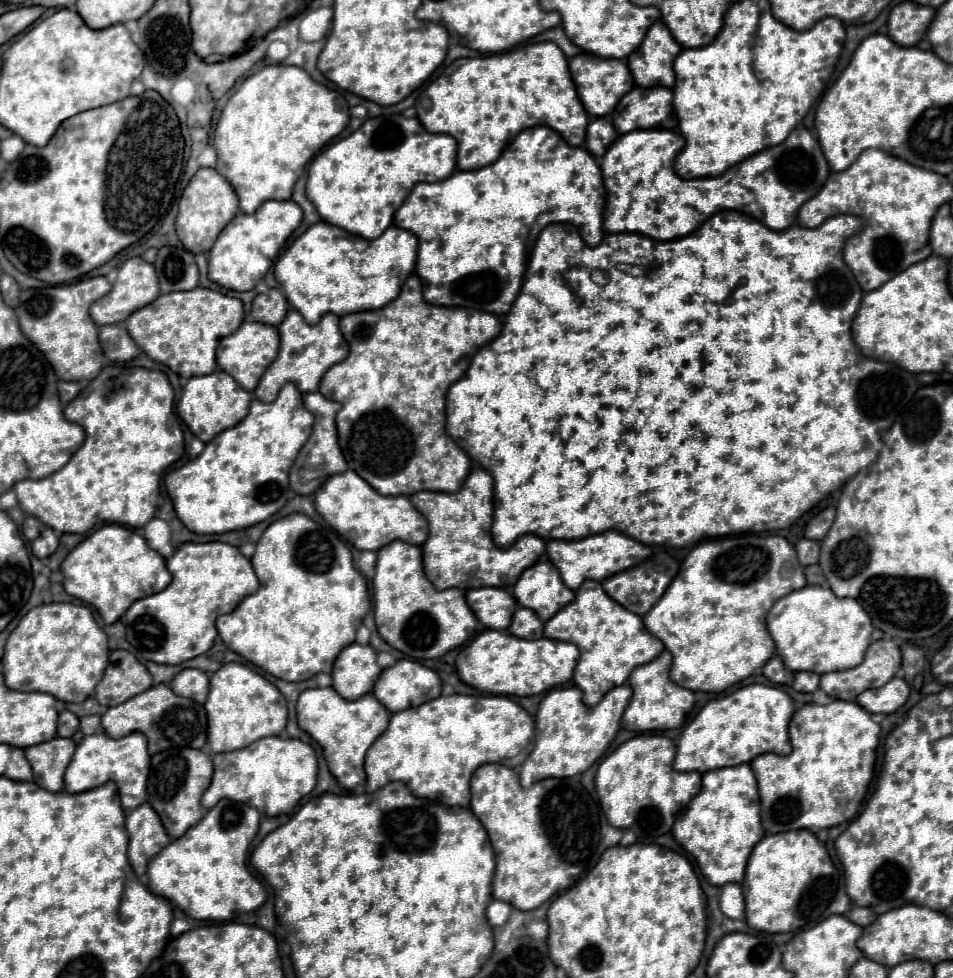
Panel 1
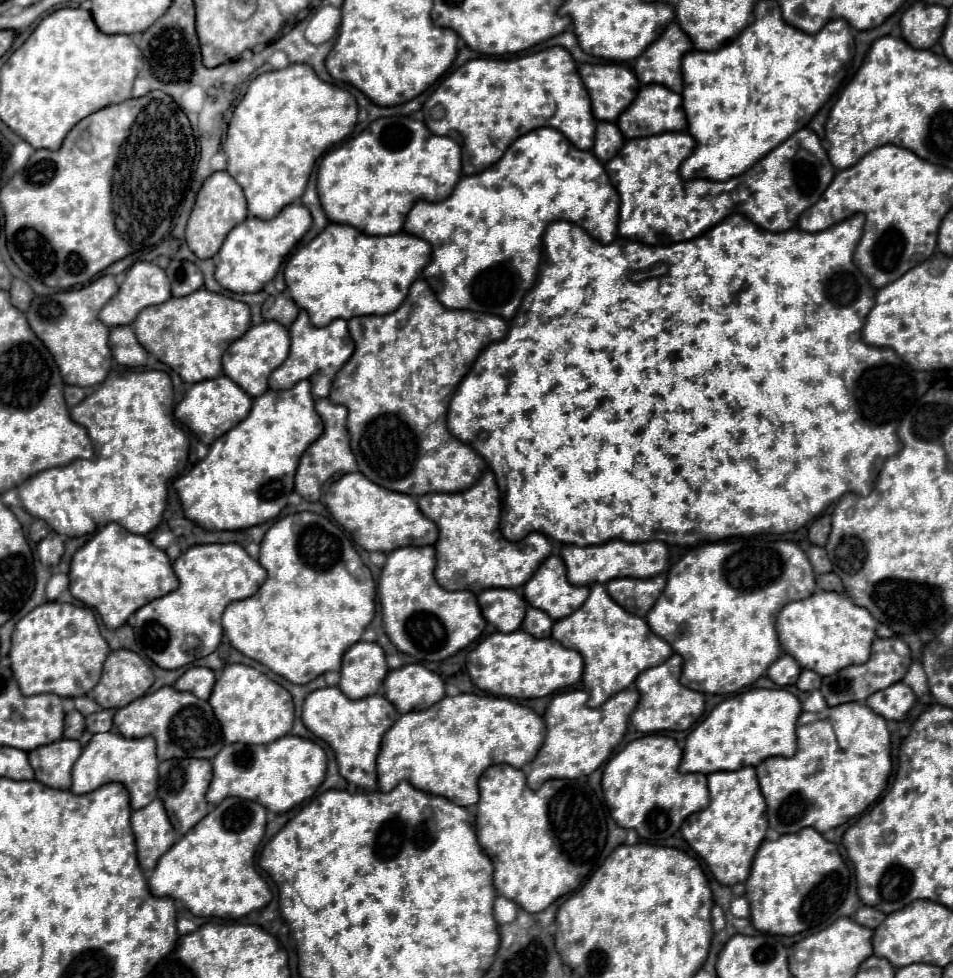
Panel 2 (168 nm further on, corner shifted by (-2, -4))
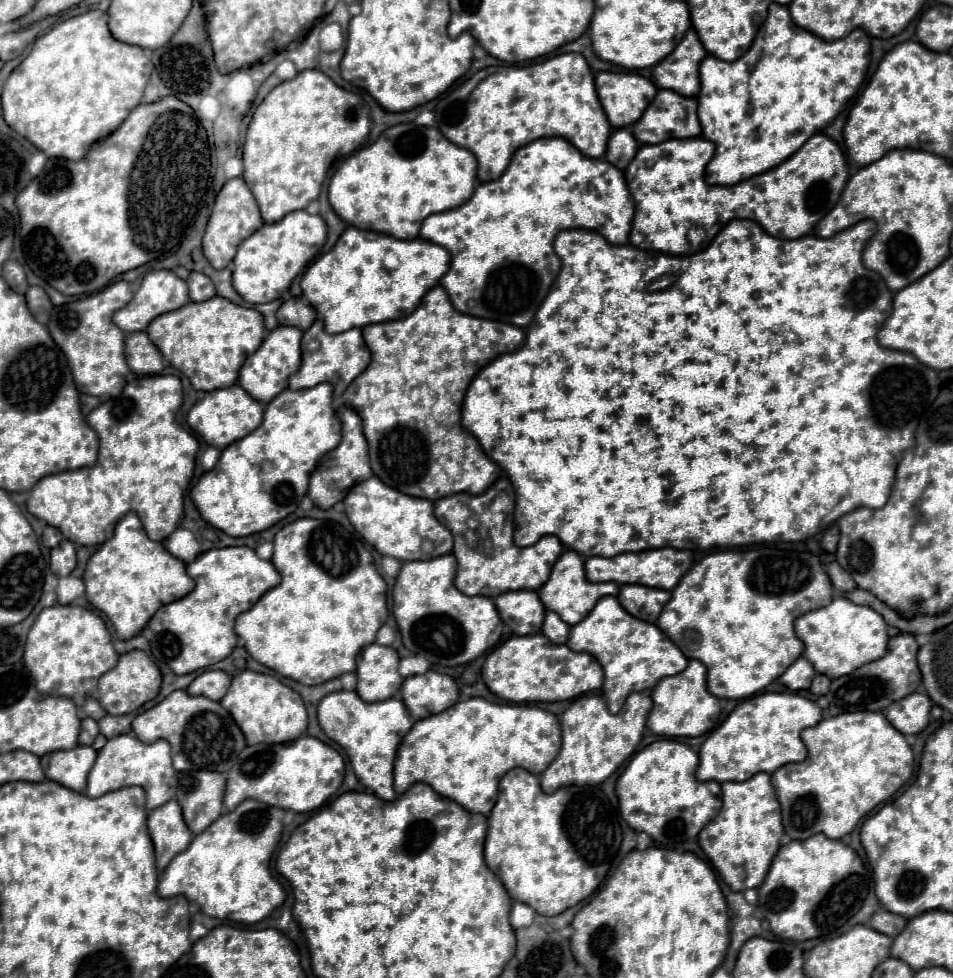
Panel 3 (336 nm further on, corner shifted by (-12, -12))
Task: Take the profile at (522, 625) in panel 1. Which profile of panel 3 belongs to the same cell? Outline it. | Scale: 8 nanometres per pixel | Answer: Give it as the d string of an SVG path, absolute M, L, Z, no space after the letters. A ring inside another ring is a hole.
M547 611L543 627L541 627L541 633L547 635L553 643L565 643L567 635L569 635L569 625L563 623L559 619L559 615L555 615L553 611Z

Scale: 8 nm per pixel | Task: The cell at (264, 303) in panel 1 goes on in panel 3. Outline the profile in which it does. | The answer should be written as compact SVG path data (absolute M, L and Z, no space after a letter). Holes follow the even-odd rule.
M291 297L279 307L277 321L279 321L279 325L291 325L291 327L305 331L315 321L315 309L309 303L305 303L303 299Z

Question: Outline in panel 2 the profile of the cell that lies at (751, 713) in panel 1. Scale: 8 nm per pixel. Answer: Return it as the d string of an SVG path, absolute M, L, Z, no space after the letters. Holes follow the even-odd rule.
M747 689L743 693L737 693L725 701L721 701L689 735L687 745L683 753L683 761L679 765L681 773L715 773L715 771L737 771L747 765L759 765L767 757L783 755L791 757L797 749L797 737L795 737L795 723L801 715L801 703L799 699L785 691L785 689Z

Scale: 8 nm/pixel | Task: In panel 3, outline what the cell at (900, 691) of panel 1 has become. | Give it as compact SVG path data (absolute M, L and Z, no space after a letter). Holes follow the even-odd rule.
M915 691L911 695L891 703L885 711L885 717L897 731L901 731L905 735L915 735L927 727L929 709L931 709L931 699L925 693Z

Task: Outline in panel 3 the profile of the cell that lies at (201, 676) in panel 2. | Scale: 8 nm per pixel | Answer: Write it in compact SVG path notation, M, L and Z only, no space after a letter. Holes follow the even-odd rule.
M203 671L189 687L189 695L203 695L213 701L221 701L221 697L227 693L227 687L231 683L231 677L225 671Z

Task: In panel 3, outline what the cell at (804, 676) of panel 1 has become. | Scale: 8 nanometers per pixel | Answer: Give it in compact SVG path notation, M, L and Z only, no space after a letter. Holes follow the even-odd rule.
M815 675L813 679L813 685L811 685L811 693L813 695L825 695L829 691L829 685L831 685L831 679L825 677L825 675Z

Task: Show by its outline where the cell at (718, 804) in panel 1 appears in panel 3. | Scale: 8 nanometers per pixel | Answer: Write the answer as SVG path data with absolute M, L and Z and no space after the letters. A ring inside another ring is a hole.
M757 773L747 781L723 783L723 807L719 815L707 823L699 833L699 845L709 857L721 879L733 891L745 891L749 887L759 887L763 881L773 853L779 847L781 829L781 807L775 799L771 777L767 773Z

